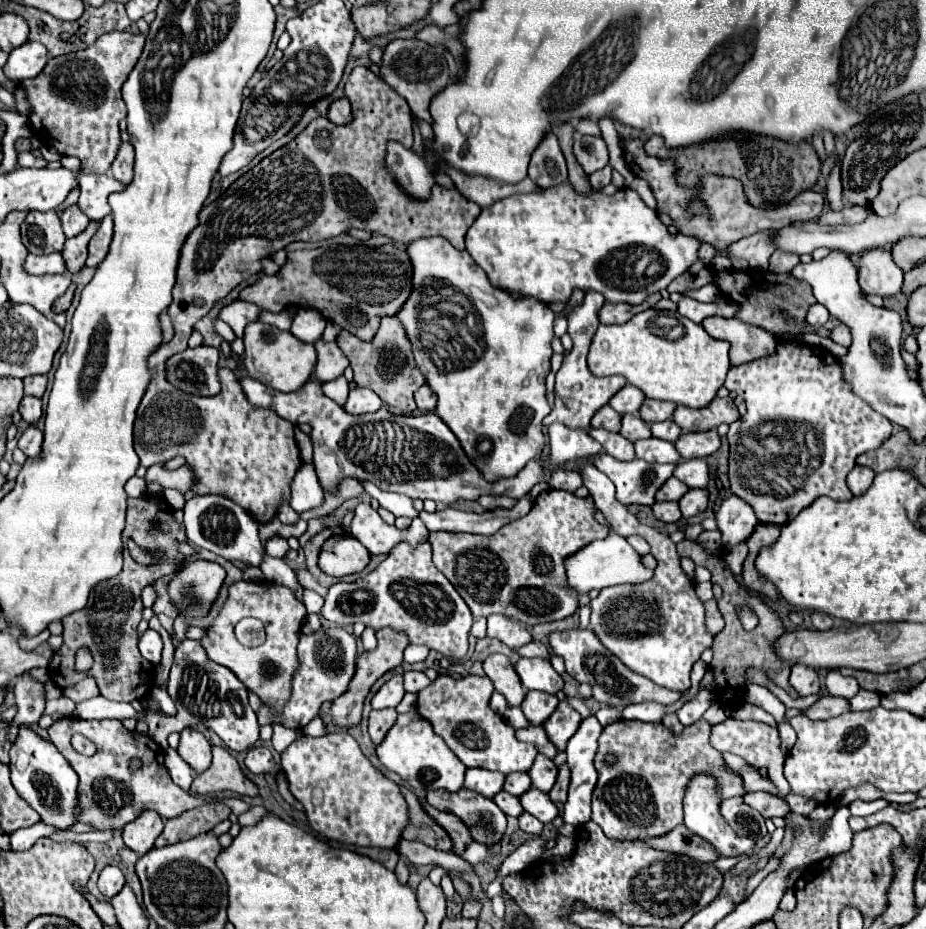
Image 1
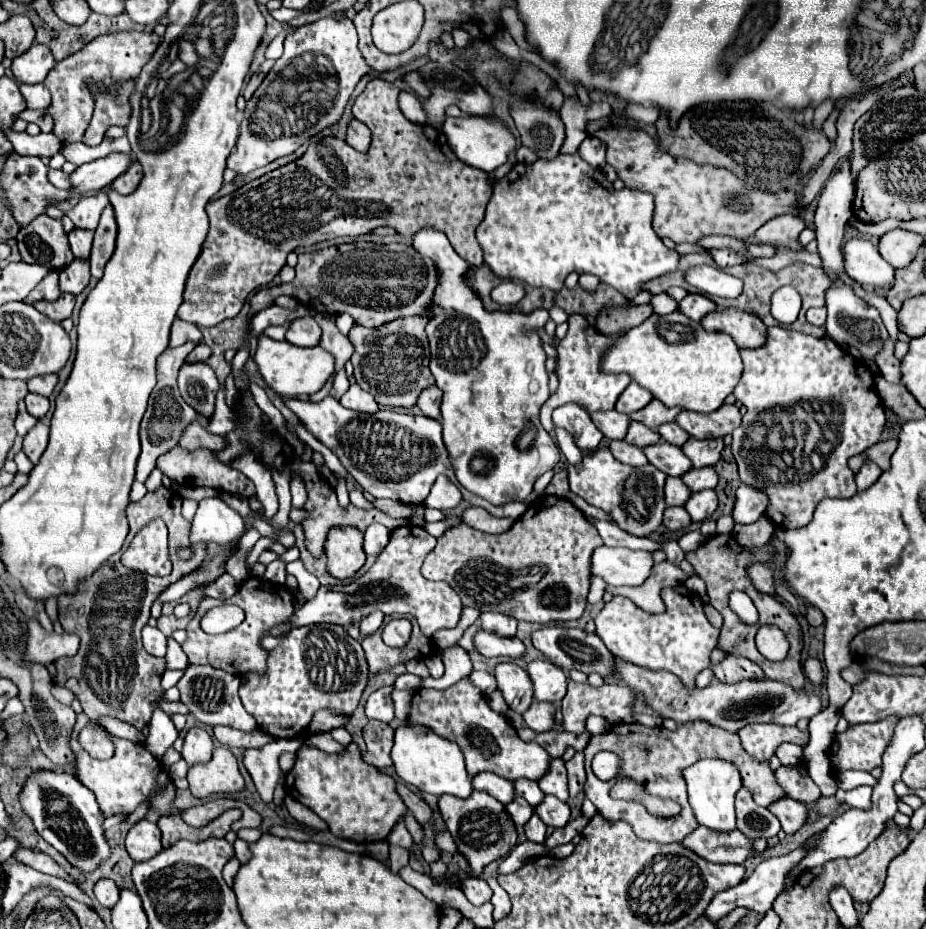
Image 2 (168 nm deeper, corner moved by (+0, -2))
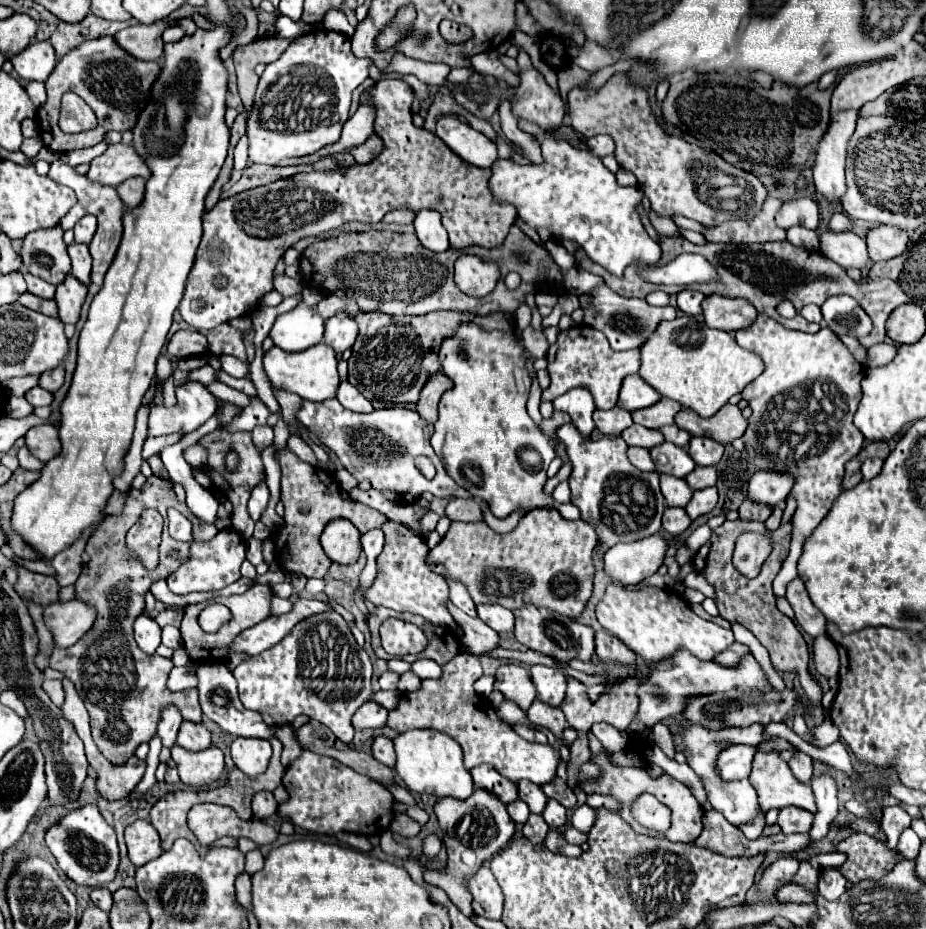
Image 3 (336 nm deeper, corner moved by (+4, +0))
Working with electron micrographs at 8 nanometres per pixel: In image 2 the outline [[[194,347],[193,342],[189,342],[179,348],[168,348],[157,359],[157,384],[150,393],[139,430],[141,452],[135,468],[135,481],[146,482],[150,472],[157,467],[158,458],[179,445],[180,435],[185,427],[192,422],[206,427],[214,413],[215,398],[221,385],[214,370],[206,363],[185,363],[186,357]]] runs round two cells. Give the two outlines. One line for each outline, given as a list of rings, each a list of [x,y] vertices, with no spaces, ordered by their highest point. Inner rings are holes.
[[[189,342],[179,348],[168,348],[157,359],[157,384],[153,392],[150,393],[147,402],[147,410],[142,417],[139,430],[141,452],[135,468],[135,481],[141,483],[146,482],[146,478],[149,477],[150,472],[157,467],[158,458],[165,452],[169,452],[169,450],[179,445],[180,435],[182,435],[182,431],[185,427],[189,426],[192,422],[198,422],[203,427],[208,425],[209,418],[199,416],[198,413],[182,399],[177,383],[180,368],[184,365],[186,357],[194,347],[193,342]]]
[[[203,362],[184,363],[177,376],[182,399],[199,416],[210,418],[215,409],[215,398],[221,385],[214,370]]]

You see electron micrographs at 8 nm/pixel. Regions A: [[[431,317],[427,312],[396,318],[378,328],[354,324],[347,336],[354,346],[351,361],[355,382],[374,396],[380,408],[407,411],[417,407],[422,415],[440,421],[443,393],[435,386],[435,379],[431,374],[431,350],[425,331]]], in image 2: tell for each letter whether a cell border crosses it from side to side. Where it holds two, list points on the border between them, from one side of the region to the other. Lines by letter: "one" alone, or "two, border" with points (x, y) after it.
A: two, border (434, 385), (428, 386), (419, 395), (414, 404), (415, 406)

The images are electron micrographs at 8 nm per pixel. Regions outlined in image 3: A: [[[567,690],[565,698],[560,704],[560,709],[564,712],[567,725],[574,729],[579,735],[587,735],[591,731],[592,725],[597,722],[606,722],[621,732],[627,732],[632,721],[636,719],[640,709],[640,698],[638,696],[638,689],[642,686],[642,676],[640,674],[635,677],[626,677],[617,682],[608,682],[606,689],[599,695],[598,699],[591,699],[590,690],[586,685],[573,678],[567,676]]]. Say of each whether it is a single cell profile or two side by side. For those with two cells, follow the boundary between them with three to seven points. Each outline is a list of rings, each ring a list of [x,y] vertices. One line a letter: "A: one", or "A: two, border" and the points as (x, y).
A: one

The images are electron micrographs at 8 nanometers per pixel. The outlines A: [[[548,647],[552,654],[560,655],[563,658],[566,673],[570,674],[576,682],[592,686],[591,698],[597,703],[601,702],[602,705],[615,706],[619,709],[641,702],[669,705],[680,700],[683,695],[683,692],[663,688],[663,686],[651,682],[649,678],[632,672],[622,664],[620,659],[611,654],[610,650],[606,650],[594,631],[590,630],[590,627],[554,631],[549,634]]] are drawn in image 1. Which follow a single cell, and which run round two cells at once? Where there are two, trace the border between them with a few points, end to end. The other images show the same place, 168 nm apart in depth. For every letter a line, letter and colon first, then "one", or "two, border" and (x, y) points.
A: one

